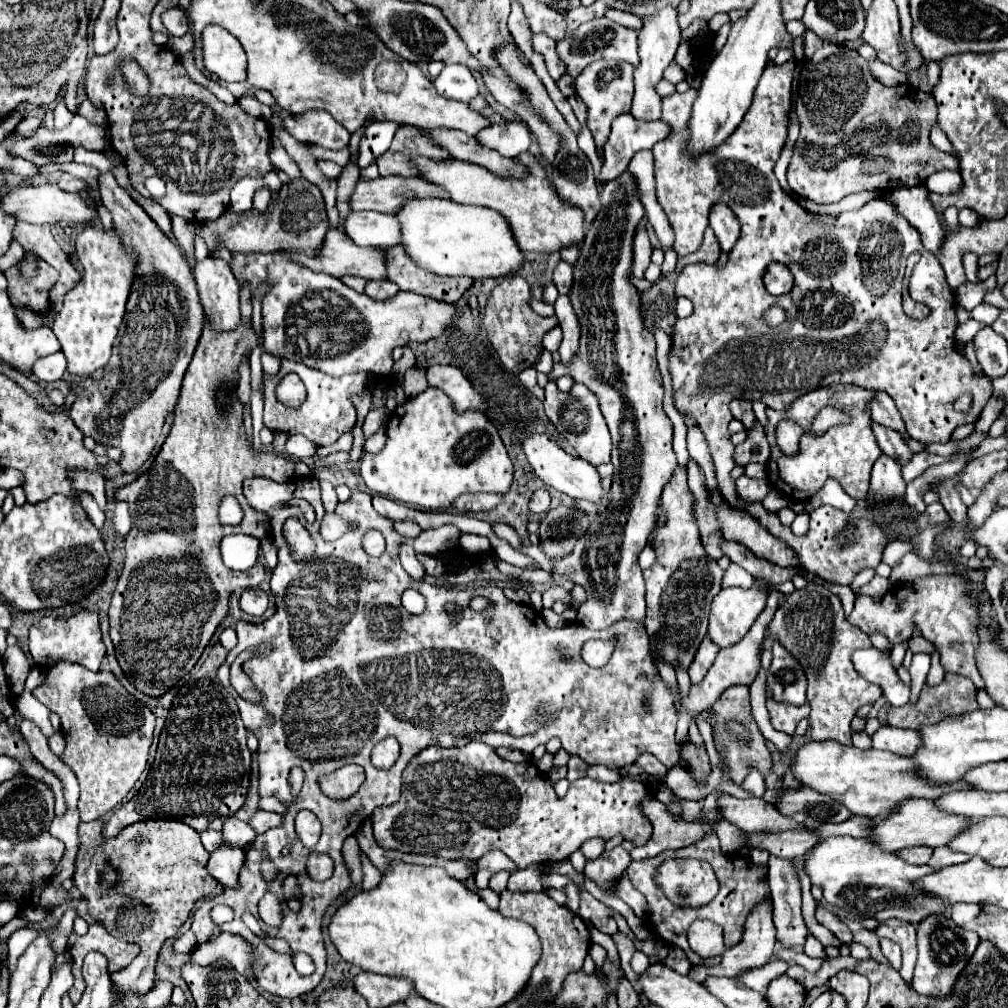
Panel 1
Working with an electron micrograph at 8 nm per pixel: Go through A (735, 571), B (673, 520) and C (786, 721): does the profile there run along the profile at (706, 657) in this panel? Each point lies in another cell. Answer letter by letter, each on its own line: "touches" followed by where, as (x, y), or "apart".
A: apart
B: touches (695, 652)
C: apart

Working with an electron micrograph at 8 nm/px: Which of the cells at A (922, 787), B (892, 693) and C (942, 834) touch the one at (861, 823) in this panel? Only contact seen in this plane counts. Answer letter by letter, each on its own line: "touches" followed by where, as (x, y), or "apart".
A: touches (863, 815)
B: apart
C: touches (870, 828)

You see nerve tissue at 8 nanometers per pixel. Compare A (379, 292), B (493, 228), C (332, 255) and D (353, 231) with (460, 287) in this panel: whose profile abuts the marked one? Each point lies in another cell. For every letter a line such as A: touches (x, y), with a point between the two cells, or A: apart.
A: touches (395, 283)
B: touches (432, 270)
C: touches (385, 265)
D: touches (393, 246)

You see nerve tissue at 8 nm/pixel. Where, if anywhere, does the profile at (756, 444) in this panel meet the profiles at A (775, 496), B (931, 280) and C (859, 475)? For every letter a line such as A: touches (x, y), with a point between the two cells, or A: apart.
A: apart
B: touches (732, 455)
C: touches (769, 446)

